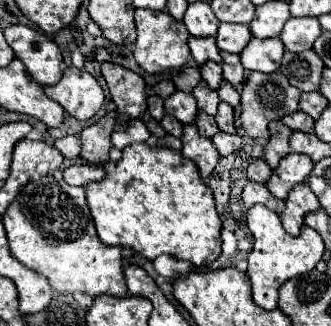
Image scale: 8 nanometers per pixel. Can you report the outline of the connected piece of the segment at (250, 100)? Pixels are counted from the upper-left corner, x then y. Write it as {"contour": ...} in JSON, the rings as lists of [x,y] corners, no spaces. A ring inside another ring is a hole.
{"contour":[[[251,73],[243,85],[243,93],[241,93],[241,125],[245,129],[245,133],[253,139],[269,139],[269,129],[267,125],[271,121],[281,119],[283,115],[295,113],[299,109],[299,97],[301,91],[293,85],[289,85],[289,81],[285,79],[283,73]]]}

